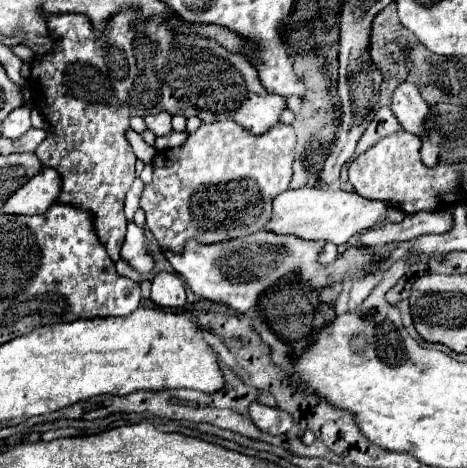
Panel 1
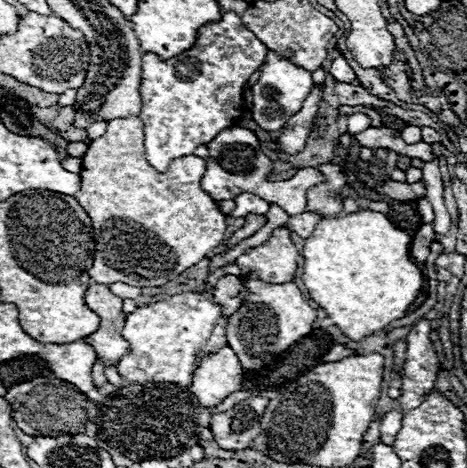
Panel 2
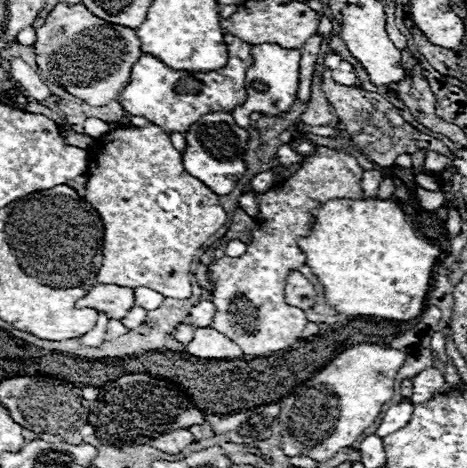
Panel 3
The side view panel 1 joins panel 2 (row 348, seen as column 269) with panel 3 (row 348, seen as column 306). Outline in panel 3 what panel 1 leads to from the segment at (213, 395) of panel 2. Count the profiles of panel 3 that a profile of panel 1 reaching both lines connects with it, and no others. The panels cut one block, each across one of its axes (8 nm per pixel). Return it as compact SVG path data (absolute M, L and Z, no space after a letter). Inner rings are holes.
M198 328L186 352L196 358L242 358L242 350L214 328Z

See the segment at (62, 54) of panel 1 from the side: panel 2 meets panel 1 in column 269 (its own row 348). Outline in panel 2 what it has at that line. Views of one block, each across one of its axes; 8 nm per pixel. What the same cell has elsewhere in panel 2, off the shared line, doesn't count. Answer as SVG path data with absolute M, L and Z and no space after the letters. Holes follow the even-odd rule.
M92 284L86 290L84 300L88 308L100 316L100 328L86 336L86 342L94 348L104 368L118 366L120 358L130 350L130 344L120 334L124 326L122 298L112 294L104 284Z

